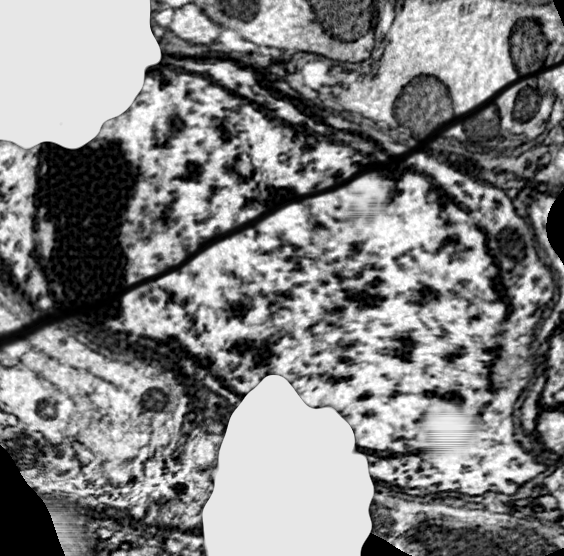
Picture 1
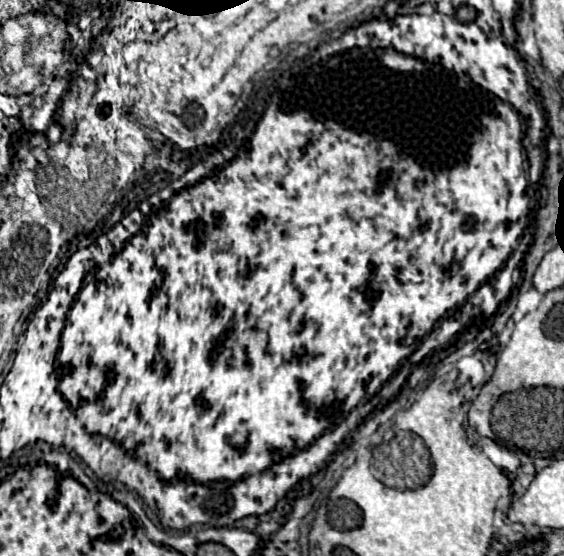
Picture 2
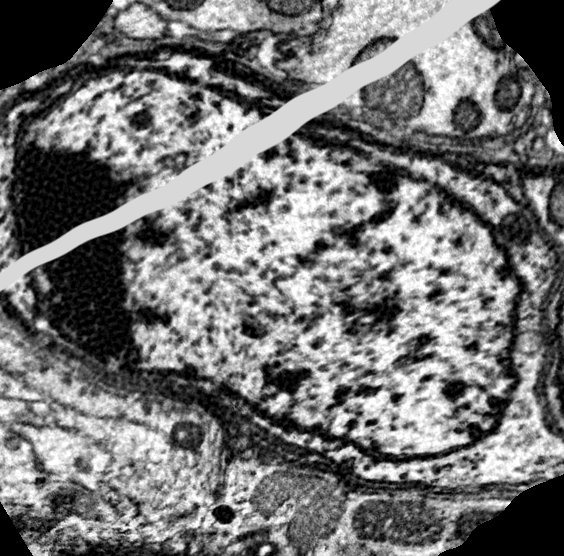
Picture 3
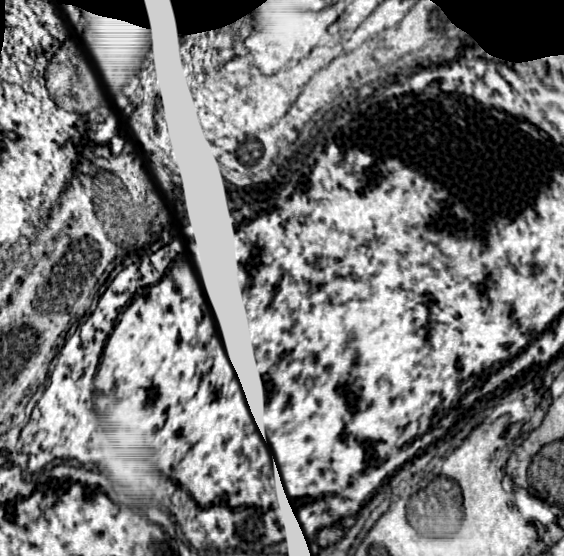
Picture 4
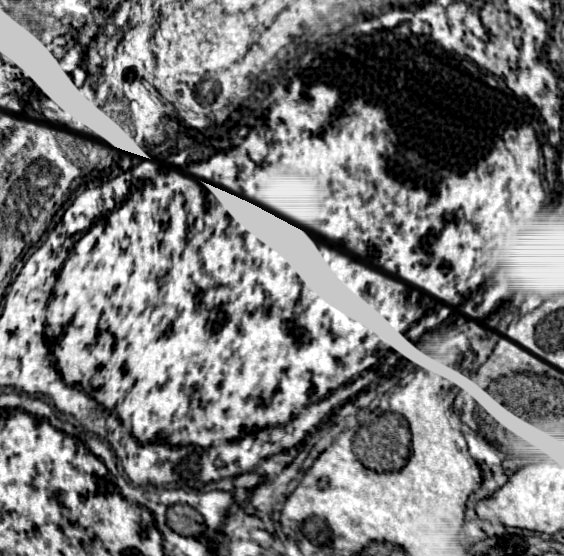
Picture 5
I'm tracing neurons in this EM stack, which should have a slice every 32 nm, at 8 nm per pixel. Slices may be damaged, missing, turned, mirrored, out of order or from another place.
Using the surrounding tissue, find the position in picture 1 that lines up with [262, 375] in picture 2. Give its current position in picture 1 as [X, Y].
[376, 247]

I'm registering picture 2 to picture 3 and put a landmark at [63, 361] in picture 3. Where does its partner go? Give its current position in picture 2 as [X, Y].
[310, 40]

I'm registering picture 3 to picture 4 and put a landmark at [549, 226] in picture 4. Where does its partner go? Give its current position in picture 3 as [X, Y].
[94, 127]

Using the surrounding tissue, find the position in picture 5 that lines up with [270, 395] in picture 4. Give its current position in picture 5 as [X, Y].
[221, 323]

